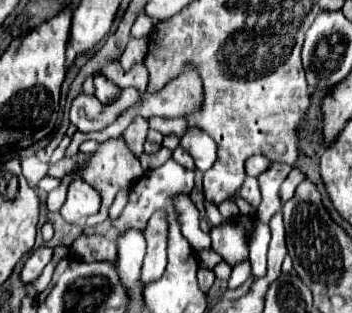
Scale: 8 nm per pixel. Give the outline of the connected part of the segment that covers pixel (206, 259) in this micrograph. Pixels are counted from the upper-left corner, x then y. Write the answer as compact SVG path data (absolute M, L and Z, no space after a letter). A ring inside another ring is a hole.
M206 248L206 250L196 252L196 258L198 258L198 262L200 262L202 268L210 268L210 270L212 270L220 260L222 260L222 256L216 254L212 248Z

